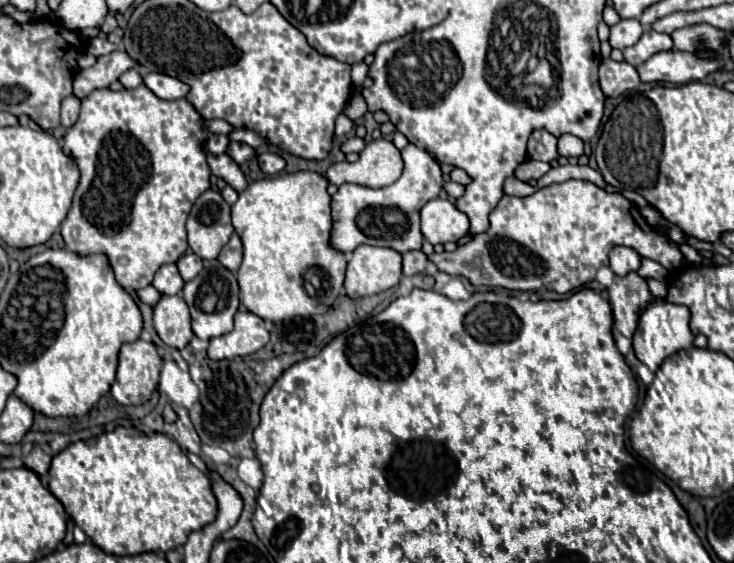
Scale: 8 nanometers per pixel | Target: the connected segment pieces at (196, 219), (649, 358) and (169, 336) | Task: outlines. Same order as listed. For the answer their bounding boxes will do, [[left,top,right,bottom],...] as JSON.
[[188,190,234,260],[634,300,692,372],[154,296,192,350]]

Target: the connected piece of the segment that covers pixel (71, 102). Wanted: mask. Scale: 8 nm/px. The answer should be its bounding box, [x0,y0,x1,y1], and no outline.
[60,94,80,128]

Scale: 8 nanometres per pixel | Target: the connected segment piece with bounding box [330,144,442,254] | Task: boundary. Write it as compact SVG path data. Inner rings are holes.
M408 144L402 148L404 172L402 176L384 188L368 188L356 184L342 184L332 196L332 248L348 254L360 244L386 246L400 254L408 250L420 250L424 236L420 232L420 208L442 192L440 164L422 148Z

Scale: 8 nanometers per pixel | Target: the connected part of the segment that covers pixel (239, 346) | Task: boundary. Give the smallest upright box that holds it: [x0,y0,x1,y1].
[208,312,270,360]

